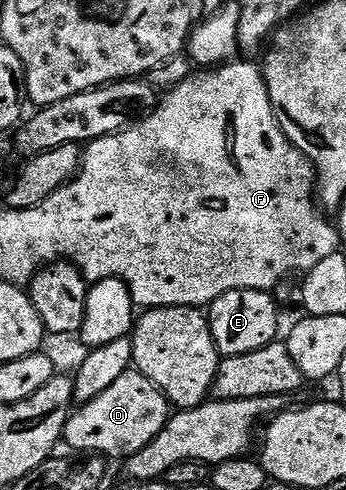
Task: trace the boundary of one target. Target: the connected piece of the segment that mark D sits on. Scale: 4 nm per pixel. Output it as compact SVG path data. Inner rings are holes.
M132 368L117 376L101 396L82 403L67 420L63 429L66 445L87 454L98 454L108 459L126 460L141 452L165 428L169 417L167 397L150 380Z

